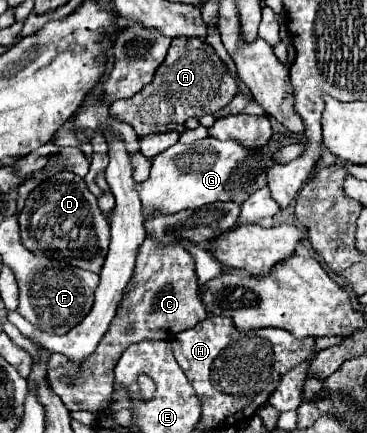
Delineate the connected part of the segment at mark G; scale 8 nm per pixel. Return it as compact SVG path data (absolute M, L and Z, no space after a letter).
M206 137L194 145L176 143L152 159L150 177L144 183L138 183L144 215L152 209L160 209L164 213L200 209L214 201L244 203L254 191L268 185L266 173L276 165L274 153L280 149L282 145L276 139L270 139L260 149L248 149L234 139L220 141L214 137Z

